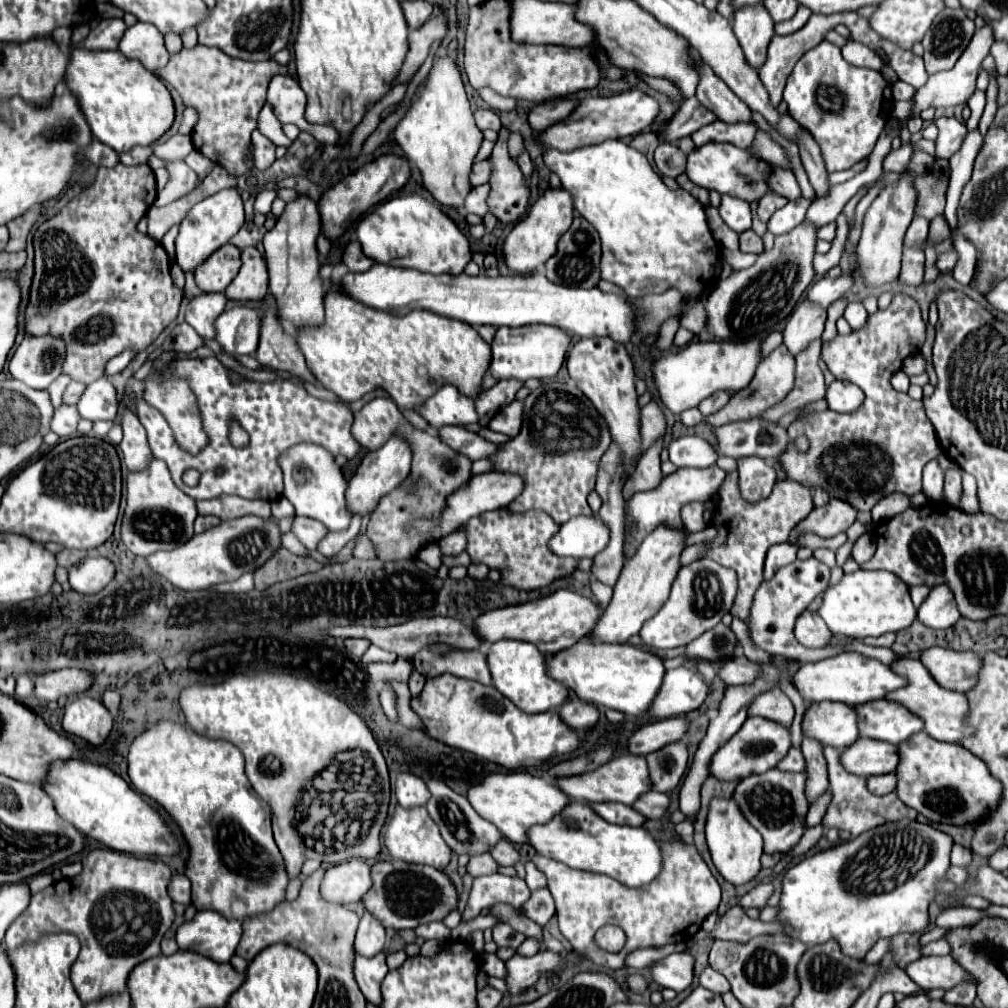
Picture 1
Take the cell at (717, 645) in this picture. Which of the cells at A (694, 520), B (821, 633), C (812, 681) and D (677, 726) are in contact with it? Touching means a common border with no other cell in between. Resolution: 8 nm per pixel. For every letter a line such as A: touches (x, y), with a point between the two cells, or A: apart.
A: apart
B: apart
C: apart
D: apart

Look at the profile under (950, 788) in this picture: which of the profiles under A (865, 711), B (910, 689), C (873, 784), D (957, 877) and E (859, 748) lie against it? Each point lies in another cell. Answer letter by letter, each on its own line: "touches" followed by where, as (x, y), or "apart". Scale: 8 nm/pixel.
A: touches (910, 736)
B: touches (939, 740)
C: touches (895, 781)
D: apart
E: touches (898, 758)

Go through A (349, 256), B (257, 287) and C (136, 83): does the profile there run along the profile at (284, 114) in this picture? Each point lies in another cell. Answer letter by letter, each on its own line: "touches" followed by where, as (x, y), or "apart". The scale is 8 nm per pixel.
A: apart
B: apart
C: apart

